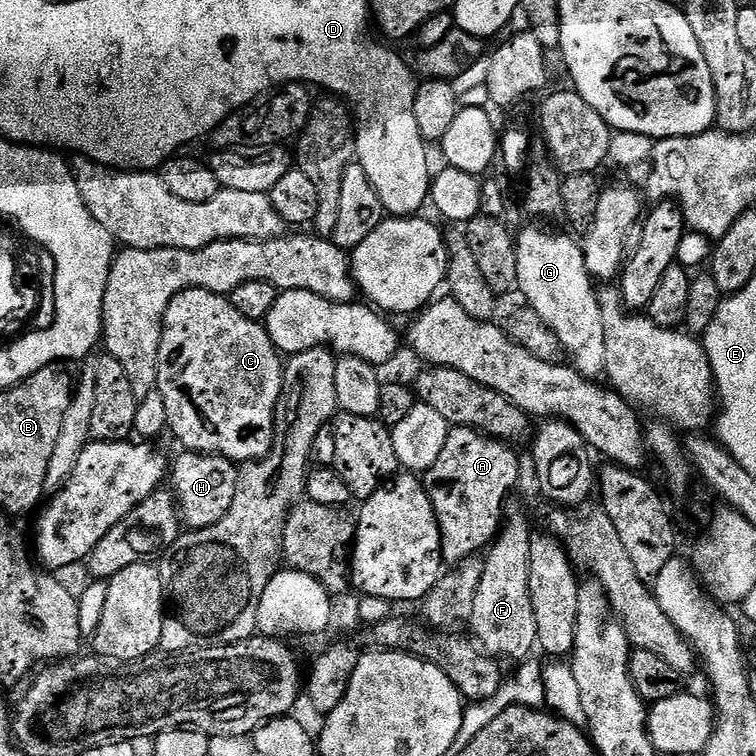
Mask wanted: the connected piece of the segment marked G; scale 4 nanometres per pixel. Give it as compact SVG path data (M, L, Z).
M543 227L524 228L515 237L516 241L516 283L515 287L525 296L527 305L536 312L541 322L552 329L560 339L560 347L565 353L572 355L571 367L585 378L599 377L604 370L604 316L600 313L600 304L592 297L594 280L584 268L581 256L581 245L568 236L555 236L552 232L543 232Z

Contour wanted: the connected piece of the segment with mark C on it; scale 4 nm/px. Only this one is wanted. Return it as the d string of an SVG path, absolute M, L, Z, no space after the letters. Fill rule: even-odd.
M191 288L180 292L166 306L162 332L163 343L176 348L176 356L168 360L172 372L159 377L158 391L166 406L168 428L180 439L179 447L219 456L225 462L259 462L265 459L273 451L275 408L284 392L284 368L280 365L281 353L277 352L263 327L257 321L238 314L227 295Z

